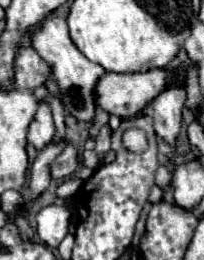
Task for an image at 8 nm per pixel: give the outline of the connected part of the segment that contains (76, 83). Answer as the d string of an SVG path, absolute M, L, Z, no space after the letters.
M55 16L53 18L45 18L37 28L31 30L31 44L33 44L35 52L53 68L53 76L55 76L55 82L59 86L63 106L77 120L87 120L89 122L93 118L93 112L95 112L93 88L95 88L99 76L105 74L105 70L99 64L87 60L77 50L77 46L69 38L69 30L67 30L67 24L65 24L63 18L55 18Z

